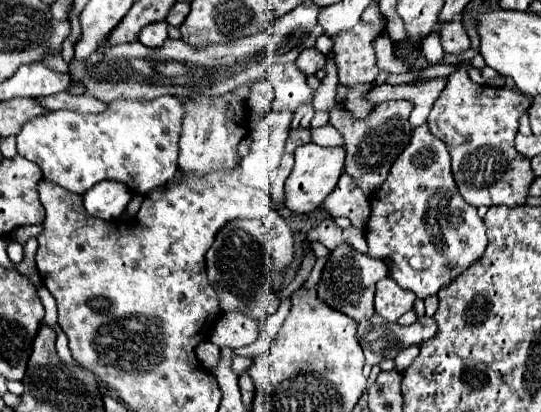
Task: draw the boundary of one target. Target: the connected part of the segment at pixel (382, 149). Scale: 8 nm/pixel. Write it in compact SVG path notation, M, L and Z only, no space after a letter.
M389 100L385 104L379 104L369 112L365 118L355 118L353 112L349 112L343 104L337 104L331 114L329 122L343 134L347 158L345 158L345 172L353 176L353 182L371 196L381 184L385 182L385 176L389 176L389 168L393 166L393 160L407 148L411 140L411 124L409 114L413 110L413 102L409 100Z

